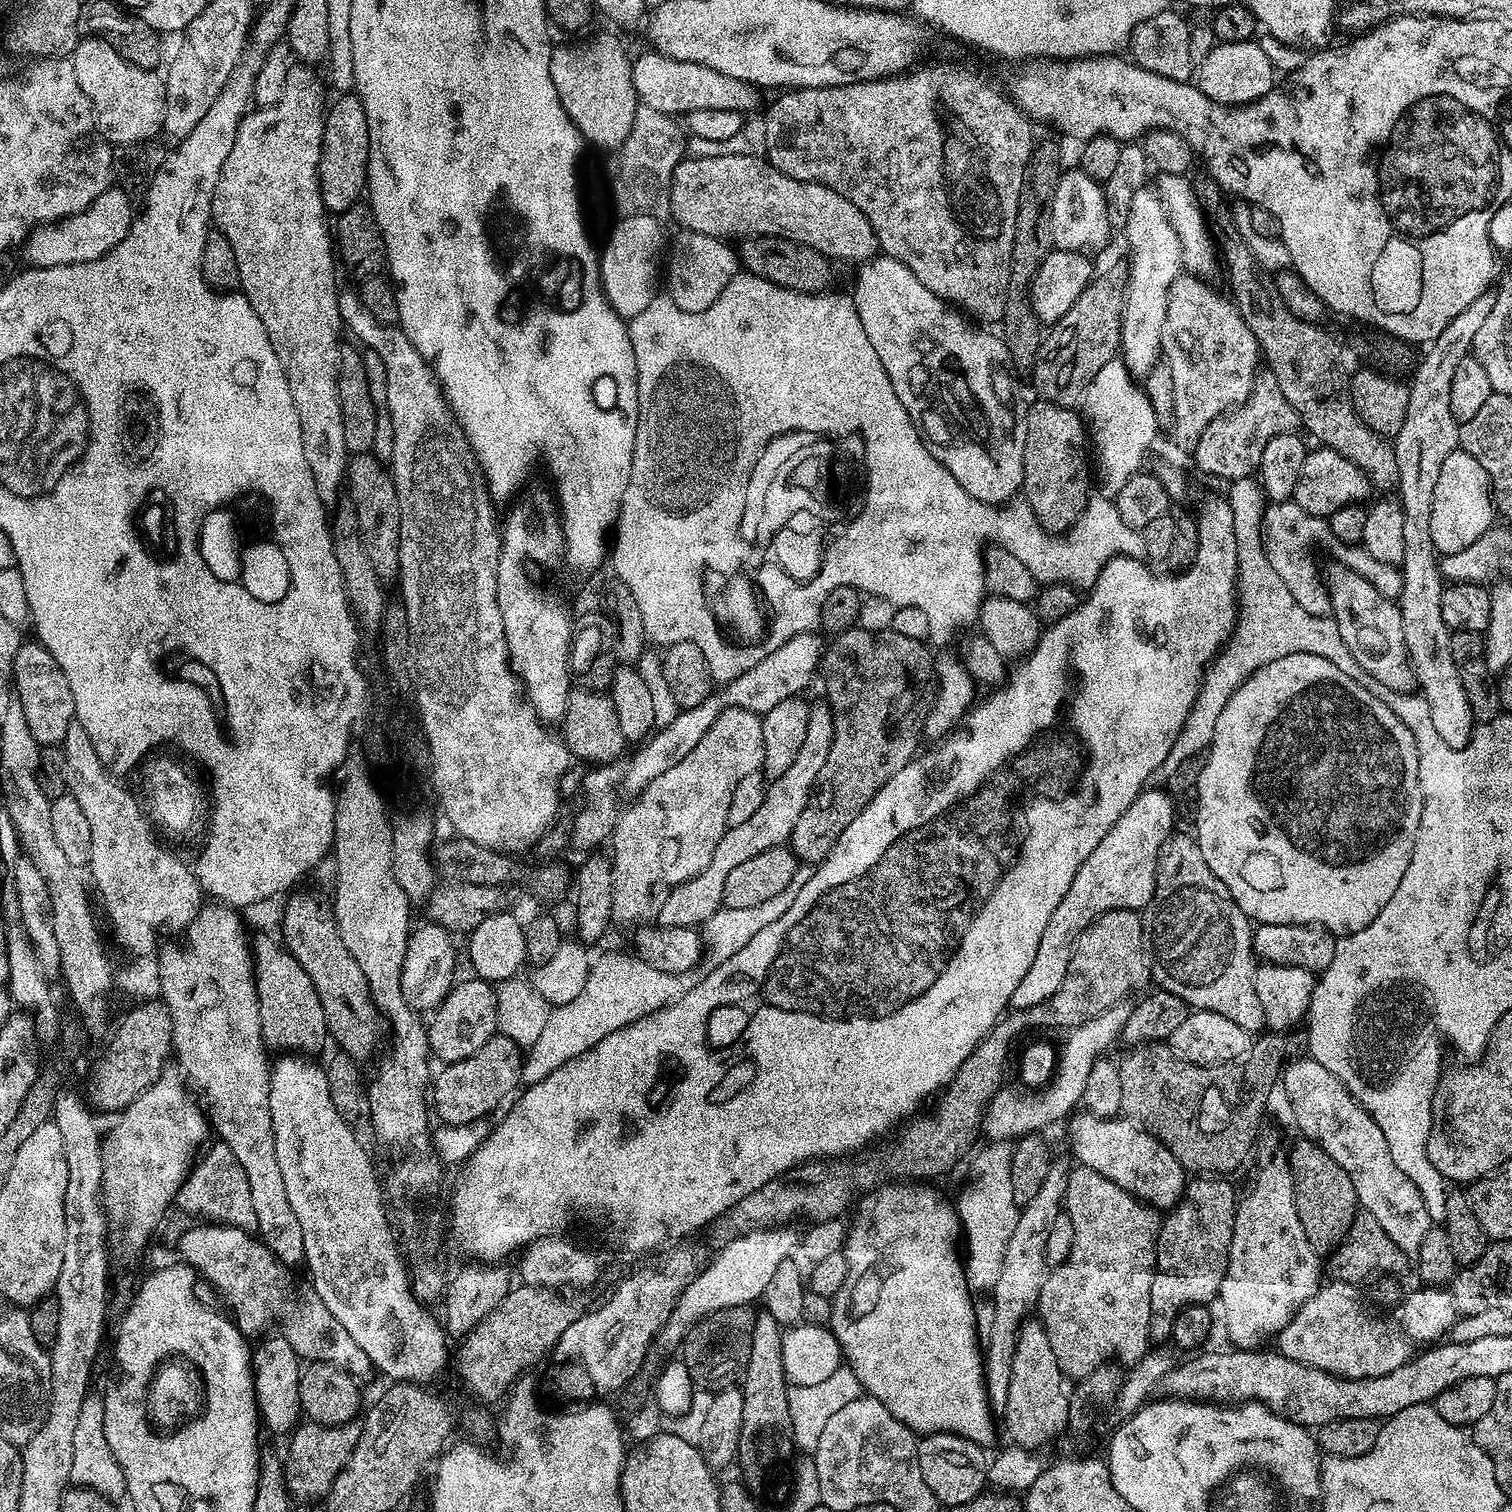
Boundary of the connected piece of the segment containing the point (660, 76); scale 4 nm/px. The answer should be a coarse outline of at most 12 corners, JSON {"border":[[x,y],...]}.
{"border":[[648,50],[632,63],[639,101],[686,116],[747,112],[751,84]]}

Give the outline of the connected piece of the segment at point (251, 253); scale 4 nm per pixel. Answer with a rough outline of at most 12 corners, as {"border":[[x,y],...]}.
{"border":[[293,67],[212,195],[266,326],[318,498],[350,453],[320,197],[326,99]]}

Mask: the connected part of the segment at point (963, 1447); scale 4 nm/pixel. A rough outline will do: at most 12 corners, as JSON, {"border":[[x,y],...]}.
{"border":[[949,1432],[919,1441],[918,1466],[941,1505],[985,1491],[981,1445]]}

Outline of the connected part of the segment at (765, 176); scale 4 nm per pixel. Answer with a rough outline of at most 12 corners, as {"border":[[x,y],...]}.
{"border":[[741,154],[682,159],[671,219],[877,255],[858,206]]}

